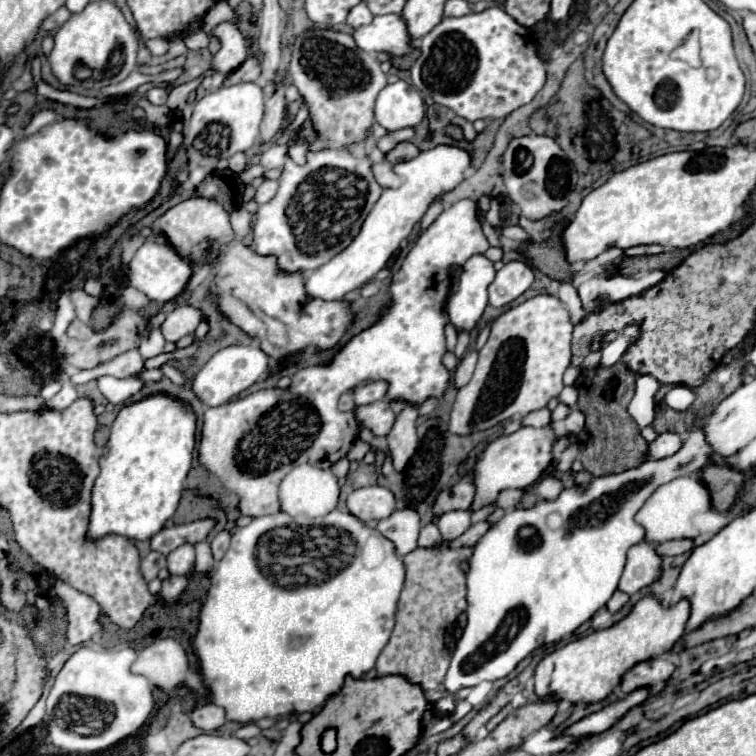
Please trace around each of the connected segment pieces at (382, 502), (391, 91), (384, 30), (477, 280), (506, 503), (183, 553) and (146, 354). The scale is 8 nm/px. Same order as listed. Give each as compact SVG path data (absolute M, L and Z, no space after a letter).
M365 486L347 496L347 508L363 522L381 520L395 510L395 496L385 486Z
M399 80L395 84L387 84L375 106L375 120L385 130L401 130L415 128L425 118L425 102L411 84Z
M401 14L375 16L371 24L357 28L353 38L361 50L373 56L381 52L391 56L407 56L413 50L413 40Z
M483 254L471 256L463 264L459 290L449 298L449 320L457 330L473 330L487 306L487 288L495 278L493 262Z
M503 490L503 492L499 494L497 506L501 506L503 510L513 510L513 508L521 502L523 494L525 494L525 490Z
M183 544L167 556L169 574L189 574L193 570L193 564L195 564L195 548L191 544Z
M153 330L153 332L149 332L149 334L143 338L143 342L141 342L141 346L139 346L139 352L141 352L141 356L147 360L147 358L153 358L153 356L161 354L161 352L163 352L163 346L165 346L165 338L163 338L161 330Z

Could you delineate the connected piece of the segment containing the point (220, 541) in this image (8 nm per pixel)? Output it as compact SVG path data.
M227 530L219 532L219 534L211 540L211 548L213 548L213 558L215 558L215 560L221 560L221 558L223 558L223 554L225 554L227 548L229 548L229 540L231 540L231 534L229 534Z

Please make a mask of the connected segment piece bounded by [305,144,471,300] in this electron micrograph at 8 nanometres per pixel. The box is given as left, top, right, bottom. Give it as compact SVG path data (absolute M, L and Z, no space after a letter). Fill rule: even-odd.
M437 144L431 150L421 152L417 158L407 162L399 162L393 166L393 172L403 178L399 188L385 188L371 214L365 218L355 242L341 250L331 258L331 262L323 264L319 270L313 270L305 278L305 290L311 298L323 300L339 300L347 292L355 290L369 282L395 254L401 242L411 234L413 226L423 218L427 208L439 200L445 192L453 190L461 180L465 170L471 166L471 156L467 150L451 144Z

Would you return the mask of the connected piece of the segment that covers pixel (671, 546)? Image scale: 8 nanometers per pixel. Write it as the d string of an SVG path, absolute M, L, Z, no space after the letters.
M681 538L681 540L663 542L659 546L659 554L661 556L677 556L677 554L683 554L683 552L687 552L691 548L693 548L693 540L691 538Z

